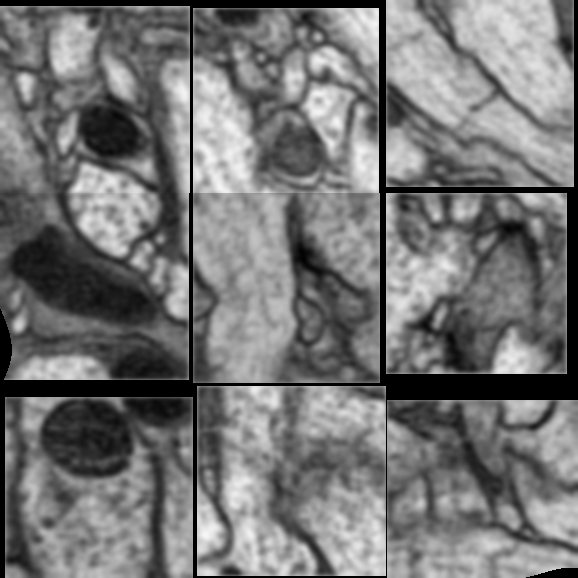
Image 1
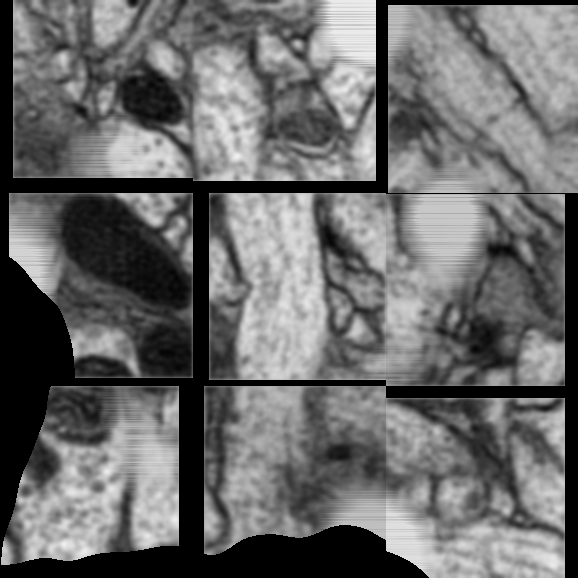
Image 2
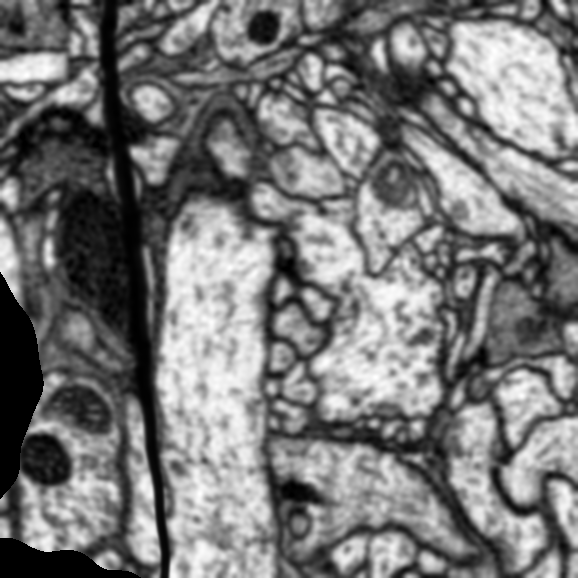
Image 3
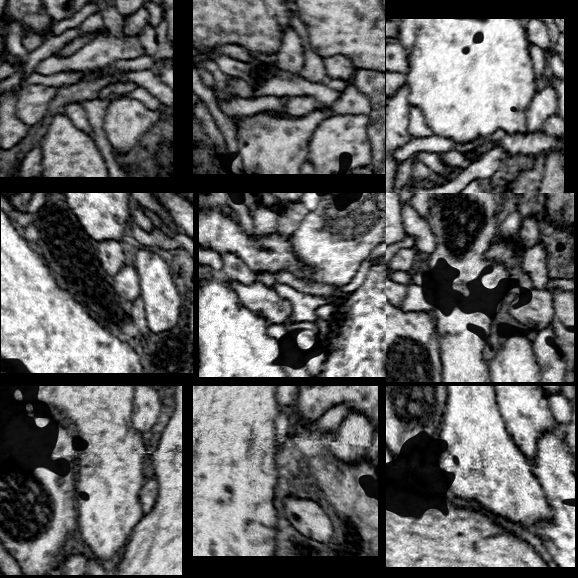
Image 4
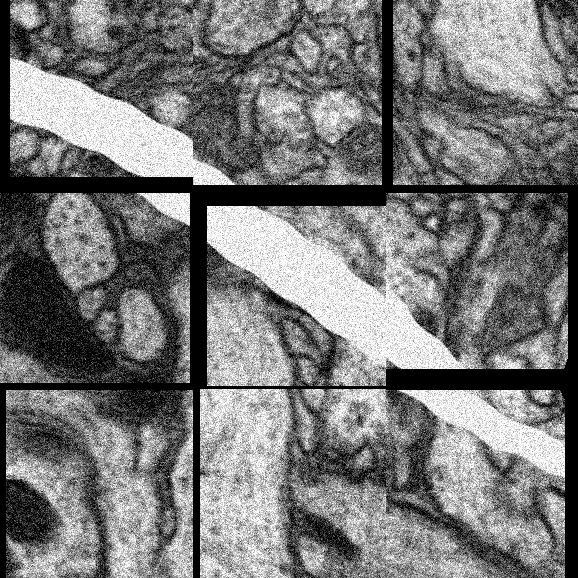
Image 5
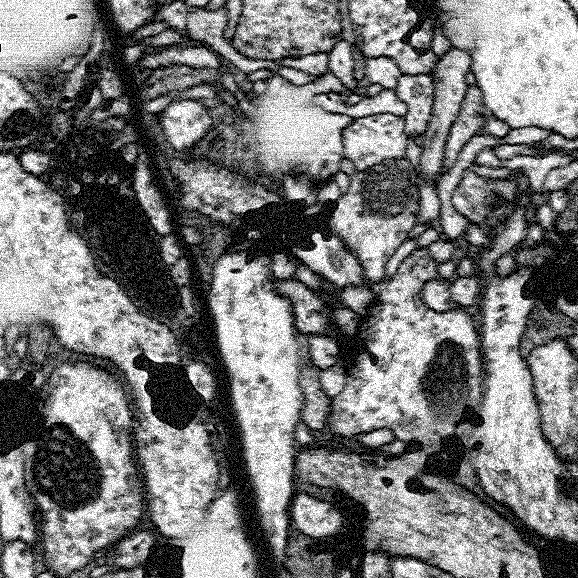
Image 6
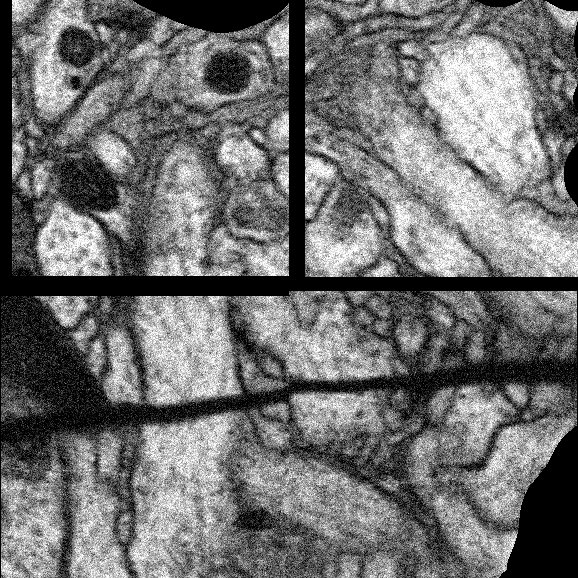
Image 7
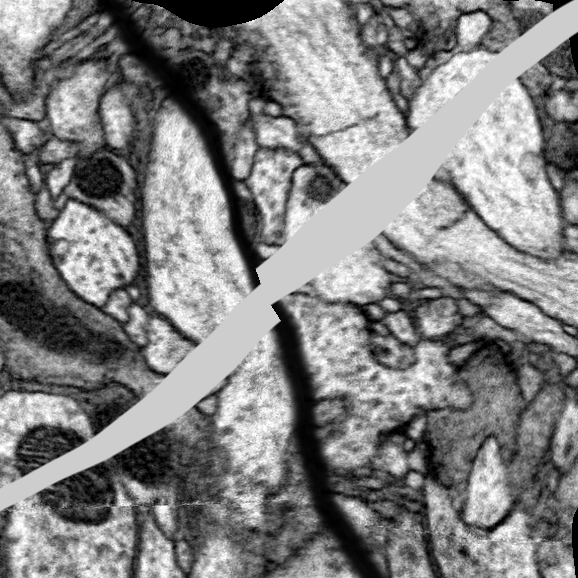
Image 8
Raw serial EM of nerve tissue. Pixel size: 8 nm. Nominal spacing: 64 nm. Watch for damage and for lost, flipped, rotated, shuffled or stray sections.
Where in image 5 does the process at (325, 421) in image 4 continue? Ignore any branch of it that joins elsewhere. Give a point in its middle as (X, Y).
(365, 459)

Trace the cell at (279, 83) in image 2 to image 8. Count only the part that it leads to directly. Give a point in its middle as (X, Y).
(246, 149)

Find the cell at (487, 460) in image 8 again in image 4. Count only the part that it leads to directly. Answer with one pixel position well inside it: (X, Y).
(514, 376)

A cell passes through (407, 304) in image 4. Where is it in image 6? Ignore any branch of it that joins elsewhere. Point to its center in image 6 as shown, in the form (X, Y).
(466, 291)

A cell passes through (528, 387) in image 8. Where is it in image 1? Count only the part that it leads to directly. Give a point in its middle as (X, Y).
(543, 256)

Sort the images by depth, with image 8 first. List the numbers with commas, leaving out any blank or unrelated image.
8, 1, 2, 7, 3, 5, 6, 4

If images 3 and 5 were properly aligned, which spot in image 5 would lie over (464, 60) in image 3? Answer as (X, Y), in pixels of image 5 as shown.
(450, 16)

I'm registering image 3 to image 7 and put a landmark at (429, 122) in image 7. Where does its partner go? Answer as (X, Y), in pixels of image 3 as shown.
(466, 100)

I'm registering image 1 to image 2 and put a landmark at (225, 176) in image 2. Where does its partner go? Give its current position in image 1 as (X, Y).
(215, 203)

